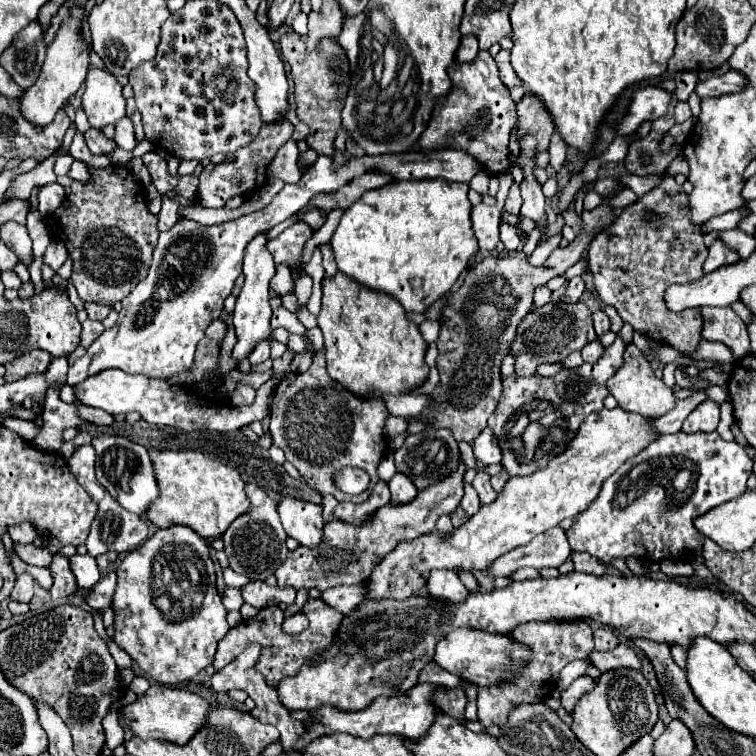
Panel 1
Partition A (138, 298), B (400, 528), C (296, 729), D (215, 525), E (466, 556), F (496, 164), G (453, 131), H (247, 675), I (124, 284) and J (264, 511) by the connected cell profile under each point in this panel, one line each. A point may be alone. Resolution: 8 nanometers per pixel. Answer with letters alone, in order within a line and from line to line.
A
B
C H
D
E
F G
I
J

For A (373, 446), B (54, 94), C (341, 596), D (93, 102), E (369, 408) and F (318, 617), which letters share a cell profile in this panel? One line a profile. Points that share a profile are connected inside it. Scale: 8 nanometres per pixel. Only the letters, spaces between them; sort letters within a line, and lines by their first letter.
A E
B
C
D
F

